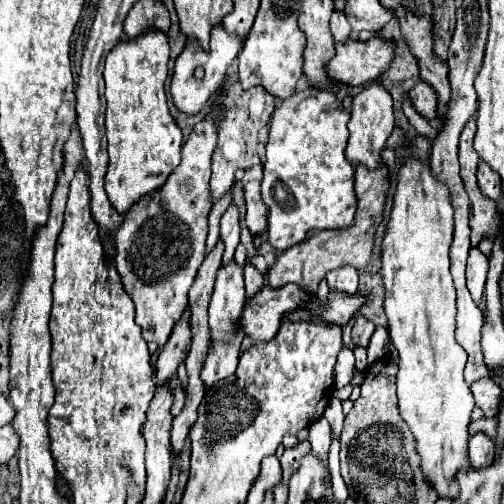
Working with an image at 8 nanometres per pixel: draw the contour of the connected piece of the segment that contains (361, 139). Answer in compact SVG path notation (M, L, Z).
M377 82L365 86L355 98L351 108L351 120L349 120L349 144L345 148L347 160L357 166L365 164L365 168L381 168L381 152L393 134L395 128L395 116L393 116L393 98L391 94Z

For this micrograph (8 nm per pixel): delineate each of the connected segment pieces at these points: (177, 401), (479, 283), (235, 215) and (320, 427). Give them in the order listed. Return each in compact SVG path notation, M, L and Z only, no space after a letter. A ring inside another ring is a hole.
M175 384L173 386L173 408L171 408L171 414L177 416L181 412L183 404L185 404L185 390L183 390L181 384Z
M471 248L469 260L467 260L467 288L469 288L475 302L479 302L483 292L485 292L487 272L489 272L487 256L479 248Z
M231 204L221 218L221 240L225 244L223 264L231 264L239 246L239 212L235 204Z
M325 418L317 420L311 424L309 428L309 442L311 442L311 448L313 448L313 454L315 456L321 456L321 460L325 460L327 464L327 458L329 458L329 446L331 446L331 430L329 430L329 422Z

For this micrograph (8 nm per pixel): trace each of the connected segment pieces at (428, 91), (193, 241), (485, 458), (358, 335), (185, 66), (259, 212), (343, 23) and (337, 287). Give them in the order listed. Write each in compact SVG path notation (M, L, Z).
M417 82L411 90L409 90L409 98L415 106L415 110L425 116L427 120L429 118L435 118L435 110L437 110L437 96L435 96L435 90L425 84L425 82Z
M215 104L211 112L193 126L193 132L183 144L181 164L153 196L145 196L145 200L135 204L133 212L125 216L123 226L115 232L115 266L127 294L135 302L135 322L143 328L143 338L157 342L159 348L167 342L181 312L189 306L189 288L205 258L207 216L211 210L211 156L217 144L217 124L223 118L225 106Z
M475 434L469 440L469 462L473 468L485 468L493 464L495 444L487 434Z
M357 316L355 318L355 324L353 324L353 344L367 348L373 330L375 330L375 324L373 322L369 322L363 316Z
M221 24L213 28L209 50L203 50L195 40L187 40L185 50L175 60L175 70L173 70L173 78L171 78L171 98L173 98L175 108L187 116L199 114L201 108L209 102L209 98L213 94L217 94L219 86L225 80L227 68L233 64L235 56L241 52L241 48L243 48L241 38L229 36L225 30L221 30Z
M249 180L245 184L245 204L247 204L245 214L247 228L251 230L251 234L263 234L267 230L267 210L265 204L261 202L257 180Z
M333 12L331 16L331 32L337 44L343 44L345 40L349 40L351 36L351 28L349 28L349 20L345 16L345 12Z
M351 266L337 268L327 274L327 284L329 284L331 292L355 294L357 292L357 270Z

